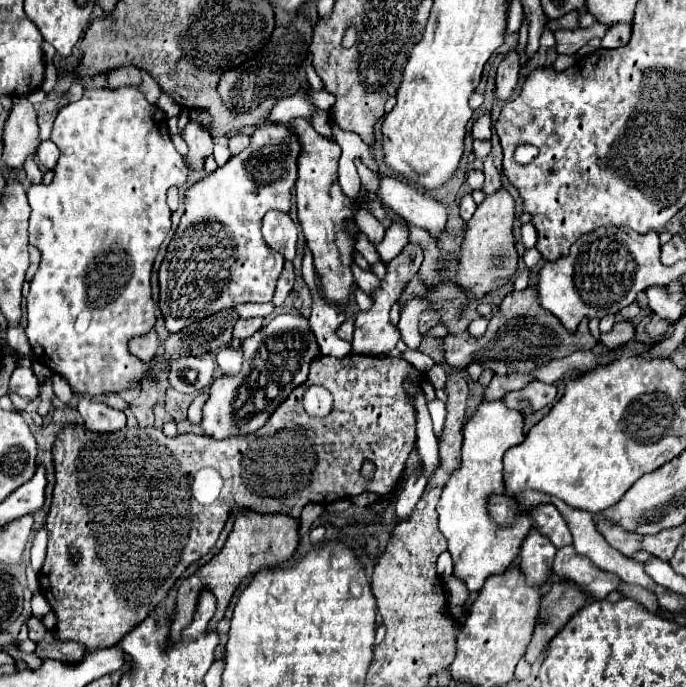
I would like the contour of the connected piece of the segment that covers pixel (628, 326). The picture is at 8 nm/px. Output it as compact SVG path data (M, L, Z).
M619 322L613 326L609 334L601 334L601 344L605 344L611 350L621 344L627 344L633 338L635 338L635 326L631 322L623 322L623 324Z

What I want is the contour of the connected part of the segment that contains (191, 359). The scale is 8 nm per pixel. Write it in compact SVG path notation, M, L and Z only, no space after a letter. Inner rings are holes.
M211 354L205 356L179 356L171 362L169 384L179 392L197 392L209 388L215 376L215 360Z

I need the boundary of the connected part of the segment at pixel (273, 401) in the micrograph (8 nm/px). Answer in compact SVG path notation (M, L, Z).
M283 314L265 324L251 338L243 340L243 368L237 376L219 376L209 388L209 398L203 404L201 428L207 436L225 440L257 432L271 412L291 394L293 388L307 380L309 364L317 356L319 344L301 314Z

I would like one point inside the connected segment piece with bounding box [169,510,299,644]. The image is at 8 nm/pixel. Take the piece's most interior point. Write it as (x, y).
(256, 542)

